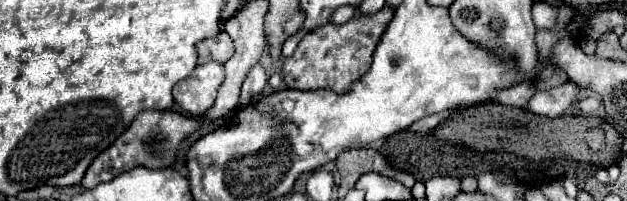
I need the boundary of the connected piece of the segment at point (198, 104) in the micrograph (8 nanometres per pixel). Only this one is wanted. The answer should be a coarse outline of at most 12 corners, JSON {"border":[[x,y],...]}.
{"border":[[220,63],[198,65],[172,89],[174,101],[202,117],[224,81]]}

